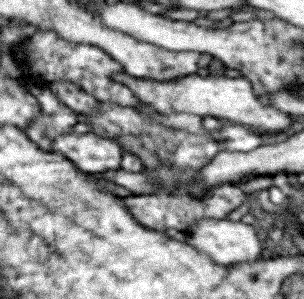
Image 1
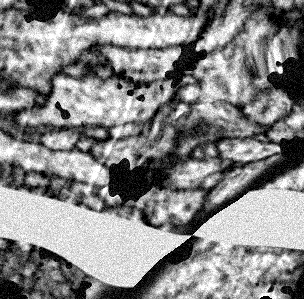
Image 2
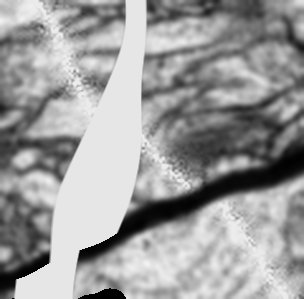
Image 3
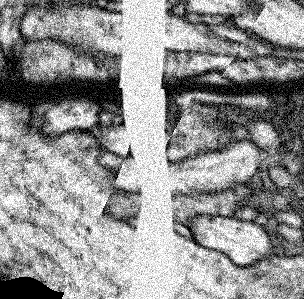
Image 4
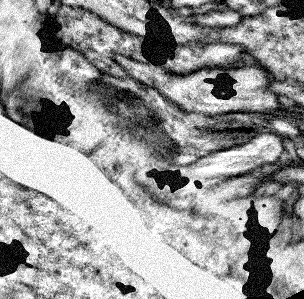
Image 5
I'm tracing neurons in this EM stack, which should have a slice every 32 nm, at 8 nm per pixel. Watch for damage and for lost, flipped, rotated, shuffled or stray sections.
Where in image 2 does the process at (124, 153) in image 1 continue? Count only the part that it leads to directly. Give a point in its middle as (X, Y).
(210, 151)

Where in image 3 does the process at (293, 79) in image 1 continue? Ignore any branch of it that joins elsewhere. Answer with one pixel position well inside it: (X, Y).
(24, 74)

